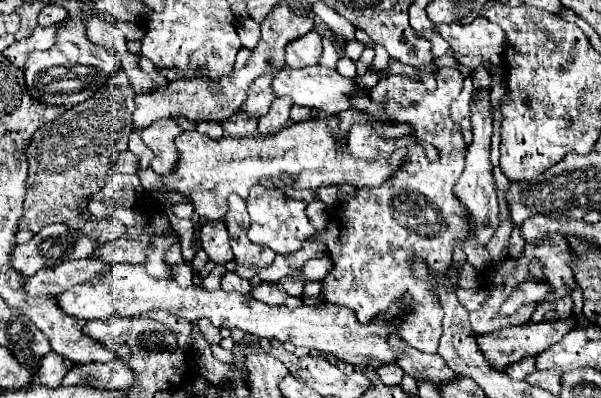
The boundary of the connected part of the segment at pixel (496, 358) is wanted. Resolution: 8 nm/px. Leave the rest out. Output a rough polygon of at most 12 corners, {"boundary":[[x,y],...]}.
{"boundary":[[576,318],[502,328],[476,336],[502,370],[562,340]]}

